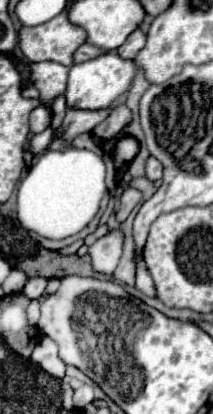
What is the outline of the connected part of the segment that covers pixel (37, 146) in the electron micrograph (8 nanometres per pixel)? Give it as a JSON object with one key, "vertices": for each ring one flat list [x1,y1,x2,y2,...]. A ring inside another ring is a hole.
{"vertices":[[49,126,46,130,39,134,35,134,32,139,29,141,29,151,33,155,39,155,48,147,50,141,53,137,53,129,52,126]]}

